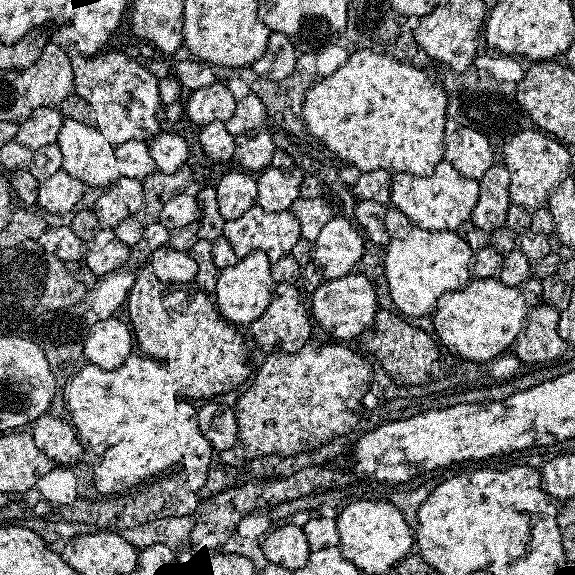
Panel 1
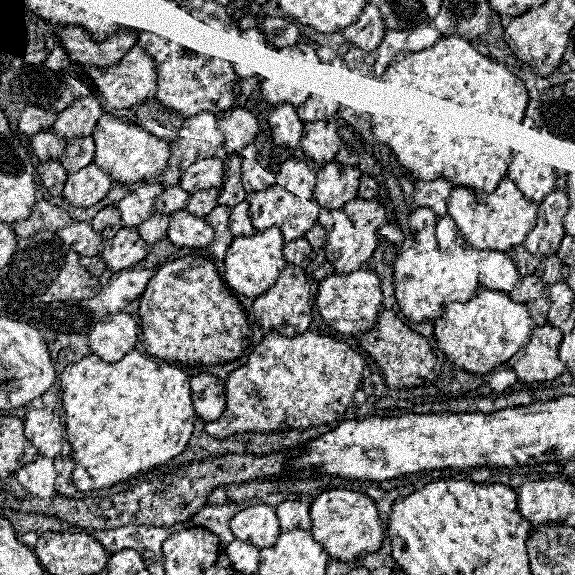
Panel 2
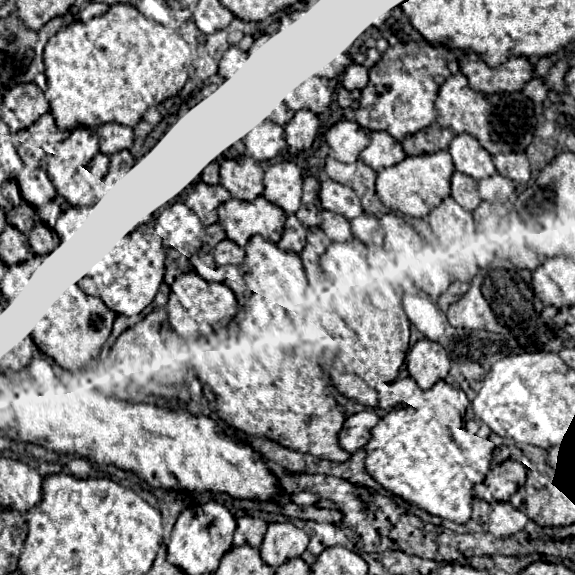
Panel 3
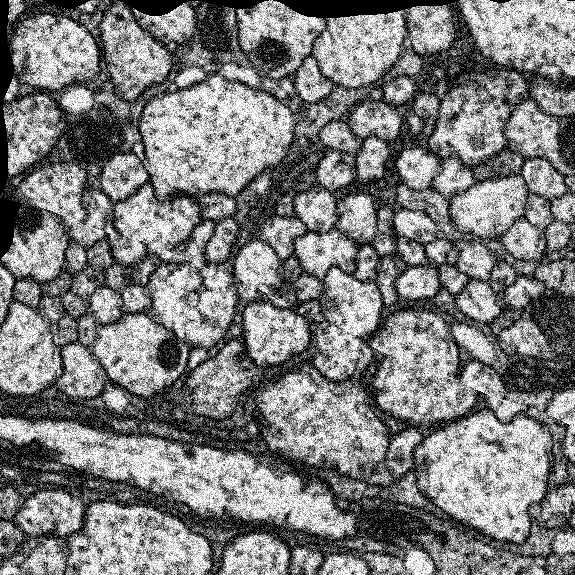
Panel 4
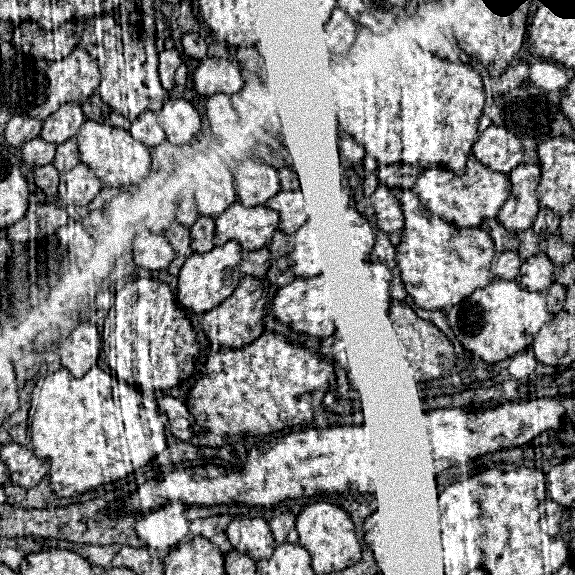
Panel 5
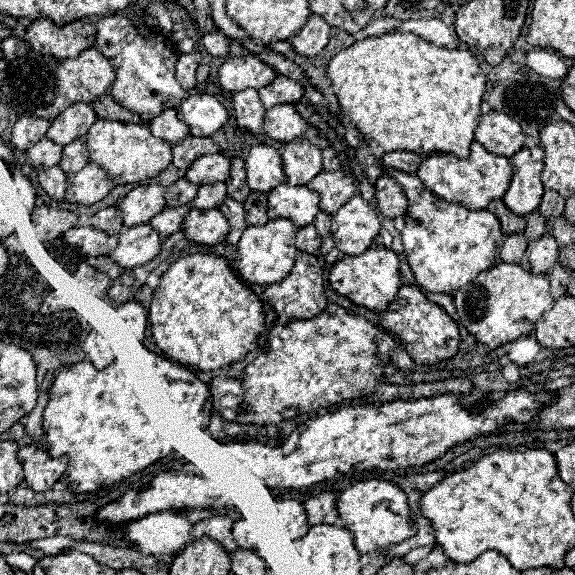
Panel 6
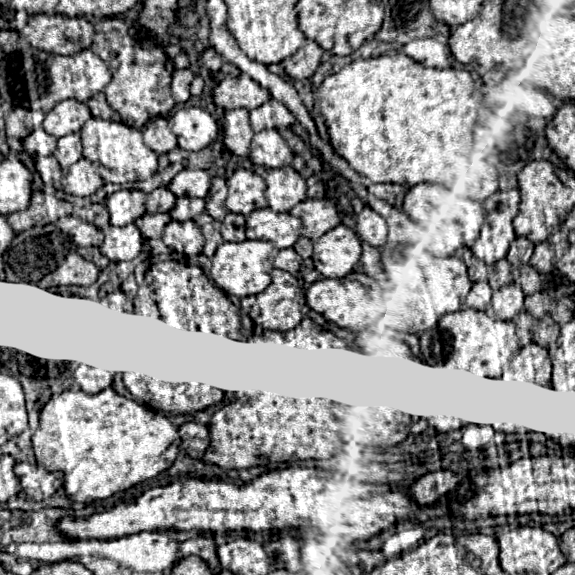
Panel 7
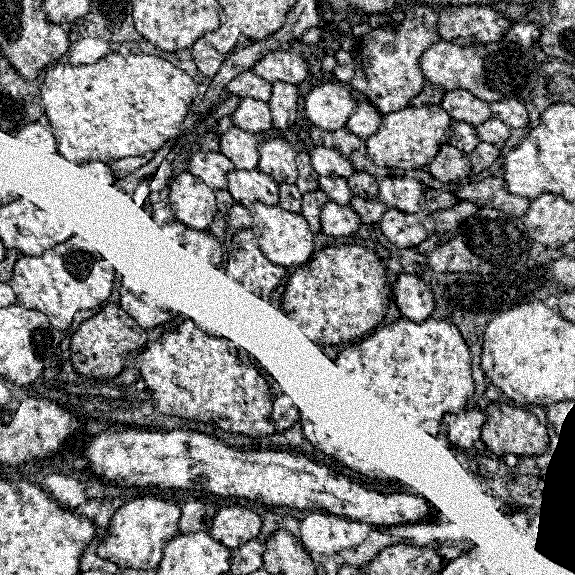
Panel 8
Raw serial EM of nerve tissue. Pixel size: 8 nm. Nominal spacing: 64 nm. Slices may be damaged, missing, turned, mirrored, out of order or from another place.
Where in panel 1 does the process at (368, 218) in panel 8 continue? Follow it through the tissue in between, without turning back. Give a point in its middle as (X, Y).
(129, 232)

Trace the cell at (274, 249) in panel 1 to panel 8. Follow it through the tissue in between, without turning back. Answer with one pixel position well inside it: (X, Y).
(244, 186)

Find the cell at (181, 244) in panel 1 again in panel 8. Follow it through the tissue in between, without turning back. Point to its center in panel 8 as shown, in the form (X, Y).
(336, 188)

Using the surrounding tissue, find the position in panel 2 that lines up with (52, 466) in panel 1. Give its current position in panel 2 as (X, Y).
(35, 457)

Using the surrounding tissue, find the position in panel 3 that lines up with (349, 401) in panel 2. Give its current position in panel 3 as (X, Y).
(208, 397)

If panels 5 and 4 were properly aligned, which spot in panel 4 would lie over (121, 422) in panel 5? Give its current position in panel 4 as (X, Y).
(458, 460)

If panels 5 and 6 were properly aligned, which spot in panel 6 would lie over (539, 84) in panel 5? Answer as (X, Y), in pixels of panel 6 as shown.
(536, 72)

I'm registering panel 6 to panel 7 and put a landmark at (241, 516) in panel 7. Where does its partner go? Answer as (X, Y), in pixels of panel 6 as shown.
(279, 476)

